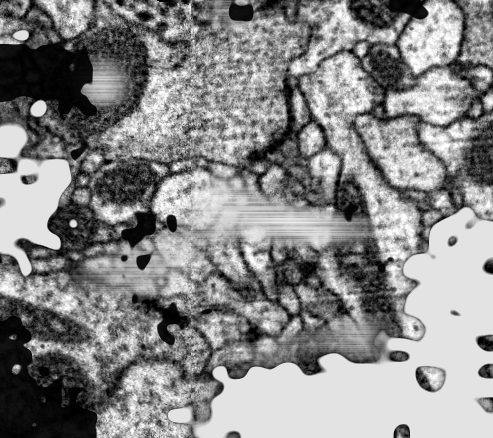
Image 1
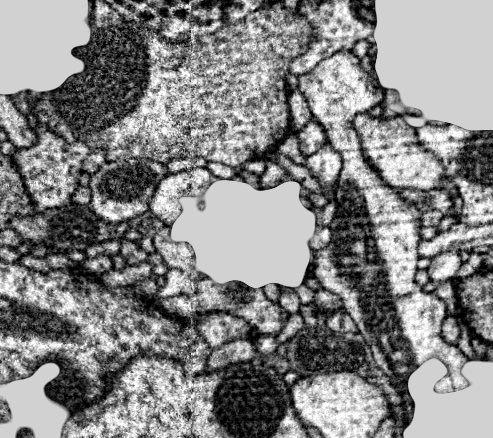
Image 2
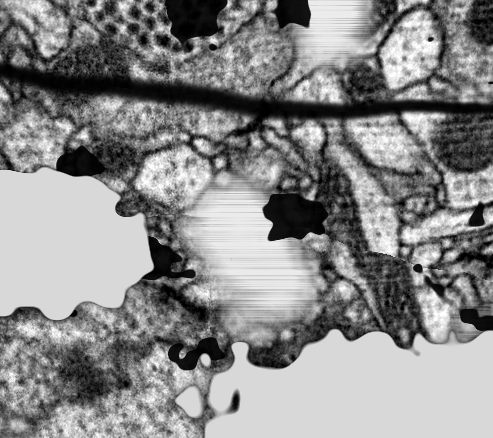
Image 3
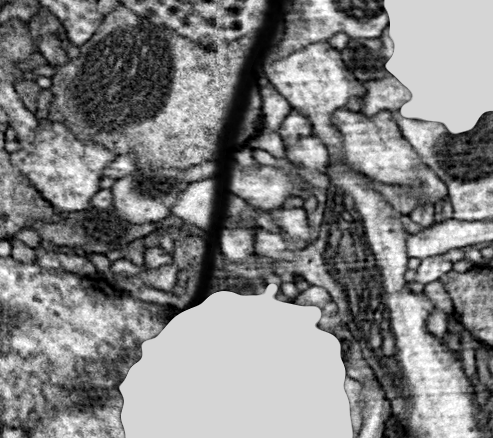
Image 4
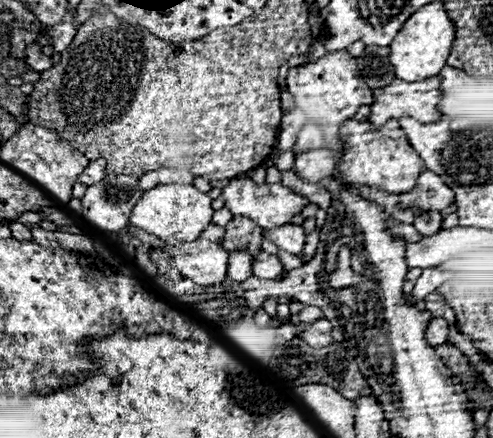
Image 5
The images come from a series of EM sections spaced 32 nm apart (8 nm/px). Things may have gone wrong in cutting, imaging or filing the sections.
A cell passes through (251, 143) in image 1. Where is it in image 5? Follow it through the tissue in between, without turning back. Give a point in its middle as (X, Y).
(117, 93)

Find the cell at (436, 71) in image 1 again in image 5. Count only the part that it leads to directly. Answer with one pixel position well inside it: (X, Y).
(397, 100)

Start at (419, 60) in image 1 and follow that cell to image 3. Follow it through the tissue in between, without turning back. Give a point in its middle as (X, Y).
(414, 49)

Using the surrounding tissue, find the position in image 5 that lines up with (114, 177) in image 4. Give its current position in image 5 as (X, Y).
(84, 184)

